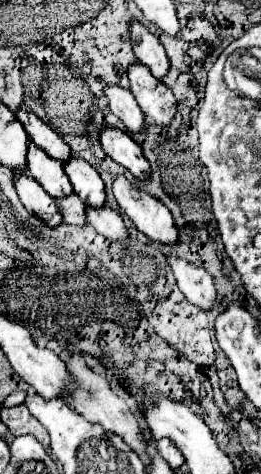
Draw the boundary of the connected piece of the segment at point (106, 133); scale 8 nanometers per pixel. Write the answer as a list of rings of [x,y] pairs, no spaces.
[[[105,128],[101,132],[101,144],[103,150],[121,166],[125,166],[137,180],[145,182],[151,176],[151,164],[149,160],[143,156],[143,150],[139,148],[139,144],[121,130],[115,128]]]

